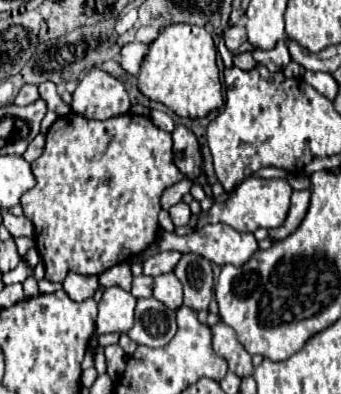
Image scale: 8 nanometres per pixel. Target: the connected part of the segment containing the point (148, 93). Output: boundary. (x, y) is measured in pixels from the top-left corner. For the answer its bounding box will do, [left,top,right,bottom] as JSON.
[137,25,221,117]

